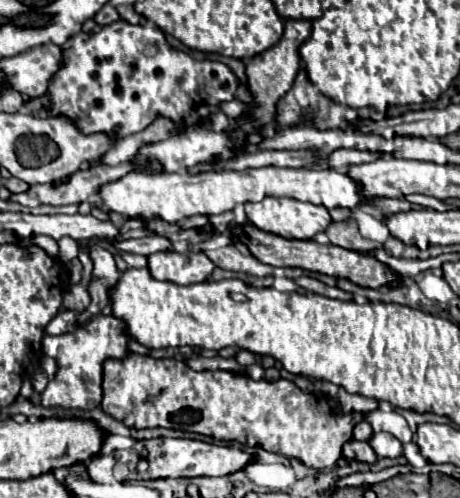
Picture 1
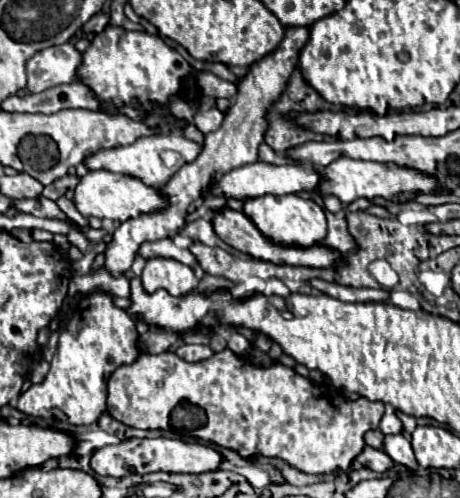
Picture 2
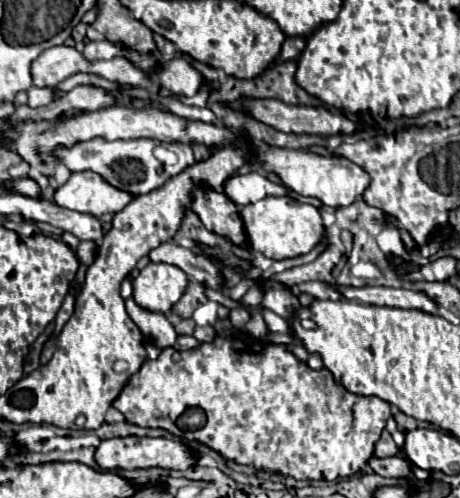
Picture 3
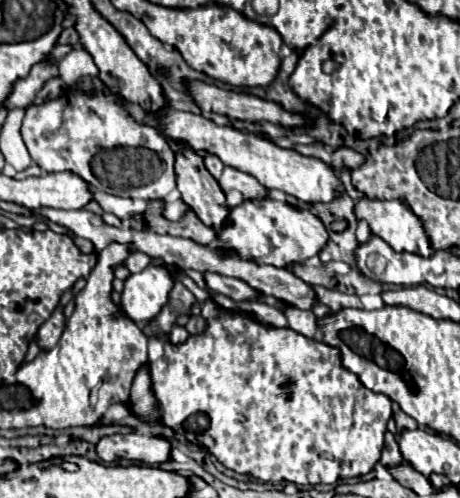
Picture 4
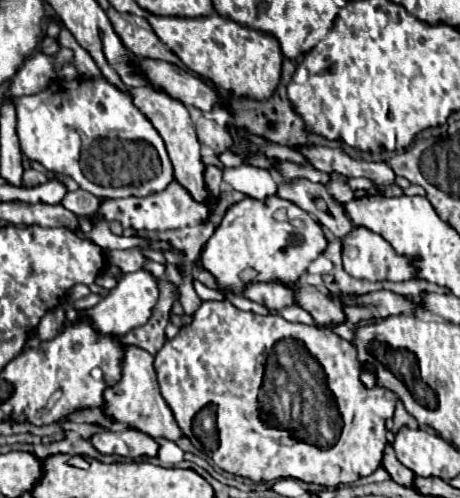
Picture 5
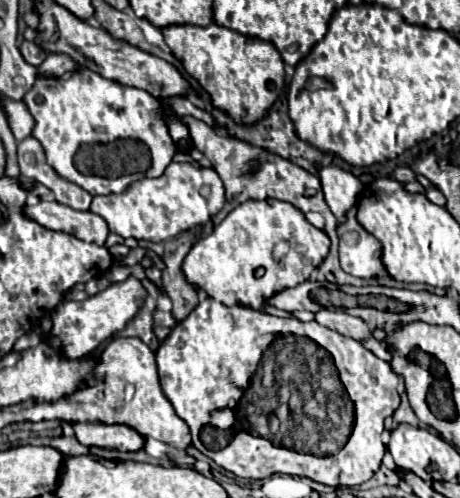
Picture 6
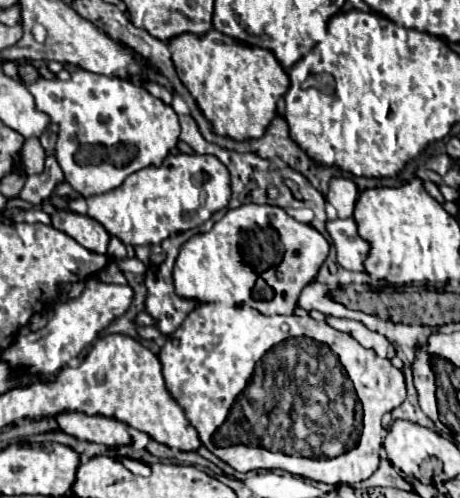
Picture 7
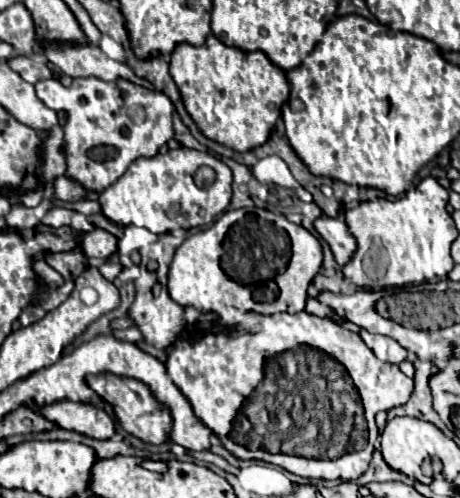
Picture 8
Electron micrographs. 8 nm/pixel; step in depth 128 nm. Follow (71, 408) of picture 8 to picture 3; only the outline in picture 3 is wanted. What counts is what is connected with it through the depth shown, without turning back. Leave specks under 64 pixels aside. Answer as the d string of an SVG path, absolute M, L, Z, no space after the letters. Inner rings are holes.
M126 436L126 438L108 438L102 440L98 450L96 450L96 462L102 470L114 470L114 468L124 468L124 470L132 470L132 468L164 468L164 470L186 470L190 466L196 464L194 454L176 440L168 440L168 438L148 438L148 436Z

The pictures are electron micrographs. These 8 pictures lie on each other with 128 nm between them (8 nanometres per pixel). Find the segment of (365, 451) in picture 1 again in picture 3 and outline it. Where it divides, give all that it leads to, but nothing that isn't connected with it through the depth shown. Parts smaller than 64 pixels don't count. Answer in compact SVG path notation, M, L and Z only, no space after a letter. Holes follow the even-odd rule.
M372 456L368 460L368 466L384 478L408 478L410 472L412 472L412 468L410 468L410 464L404 456L392 456L392 458Z

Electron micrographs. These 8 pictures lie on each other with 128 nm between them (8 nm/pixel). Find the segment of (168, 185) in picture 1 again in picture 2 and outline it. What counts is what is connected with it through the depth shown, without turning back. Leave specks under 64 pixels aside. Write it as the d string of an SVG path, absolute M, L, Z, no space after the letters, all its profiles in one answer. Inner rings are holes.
M254 162L254 164L246 164L240 168L230 170L228 174L222 176L220 182L216 182L216 186L212 186L210 194L224 194L226 198L256 198L256 196L264 196L264 194L274 194L274 196L282 196L282 194L294 194L294 192L316 192L316 186L320 184L320 176L316 170L302 170L300 166L274 166L274 164L266 164L266 162ZM88 172L86 176L80 178L80 184L74 188L74 206L84 218L108 218L108 220L128 220L136 218L144 212L156 212L166 208L166 198L160 194L158 188L150 188L142 184L138 178L130 178L124 174L114 174L114 172Z

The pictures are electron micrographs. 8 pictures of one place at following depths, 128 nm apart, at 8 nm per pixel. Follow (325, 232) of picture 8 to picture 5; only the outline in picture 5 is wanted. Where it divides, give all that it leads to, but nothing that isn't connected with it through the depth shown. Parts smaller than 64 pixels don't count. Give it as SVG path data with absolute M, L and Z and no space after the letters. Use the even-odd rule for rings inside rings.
M356 226L342 240L342 262L344 262L344 270L350 276L362 278L362 280L370 280L370 282L378 282L378 280L402 282L402 280L414 278L414 274L416 274L412 262L406 256L398 256L394 252L394 248L380 234L374 234L372 230L360 228L360 226Z

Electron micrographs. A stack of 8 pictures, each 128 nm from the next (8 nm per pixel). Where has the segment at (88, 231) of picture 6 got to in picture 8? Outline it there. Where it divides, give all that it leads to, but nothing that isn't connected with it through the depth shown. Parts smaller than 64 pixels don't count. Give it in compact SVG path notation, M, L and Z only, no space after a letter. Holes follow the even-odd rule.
M94 228L88 234L84 234L82 240L84 252L88 258L110 258L118 250L118 238L102 228Z

